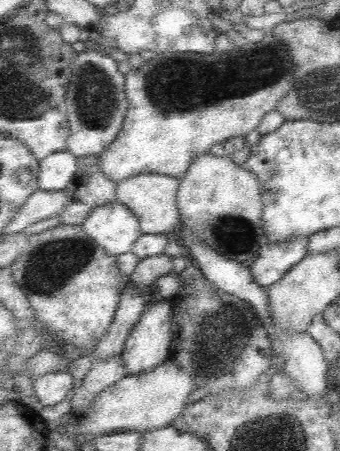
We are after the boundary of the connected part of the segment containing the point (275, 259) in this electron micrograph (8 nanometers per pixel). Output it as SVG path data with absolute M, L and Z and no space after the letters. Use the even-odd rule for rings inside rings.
M296 237L282 243L268 242L259 249L258 257L249 265L252 279L260 287L270 287L306 255L307 238Z

